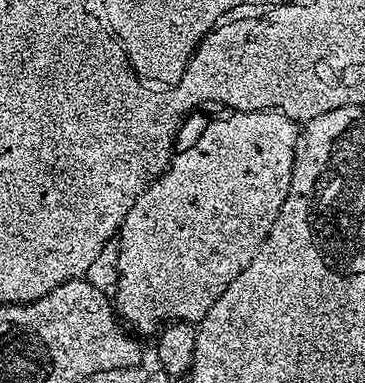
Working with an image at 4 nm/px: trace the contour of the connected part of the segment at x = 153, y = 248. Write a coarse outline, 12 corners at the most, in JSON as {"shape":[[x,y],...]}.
{"shape":[[213,119],[129,208],[115,313],[199,323],[249,268],[300,127]]}

